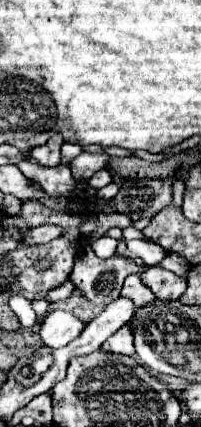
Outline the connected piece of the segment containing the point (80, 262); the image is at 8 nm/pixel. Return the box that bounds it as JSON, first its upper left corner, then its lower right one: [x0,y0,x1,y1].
[69,244,139,306]

